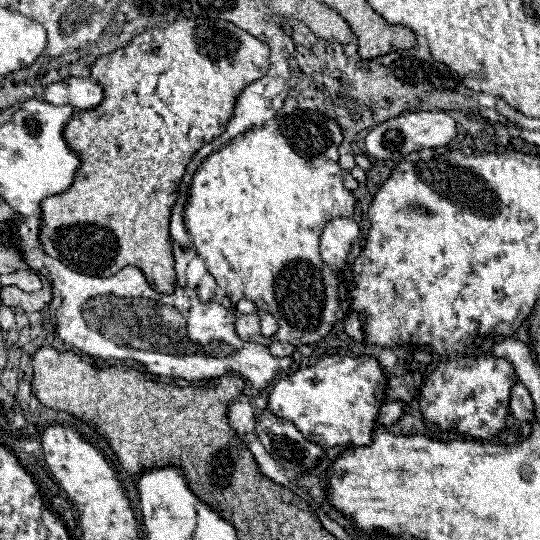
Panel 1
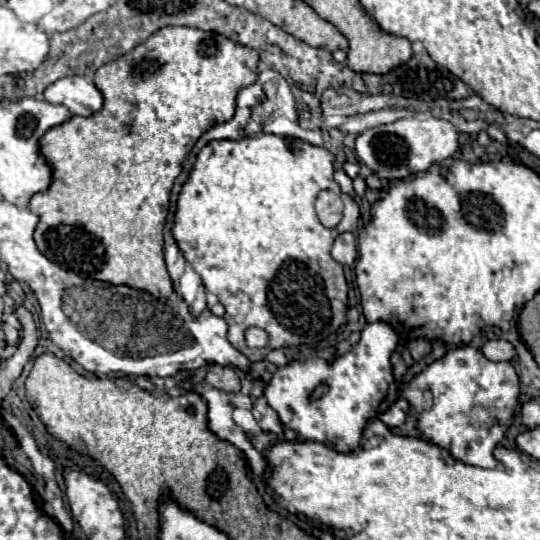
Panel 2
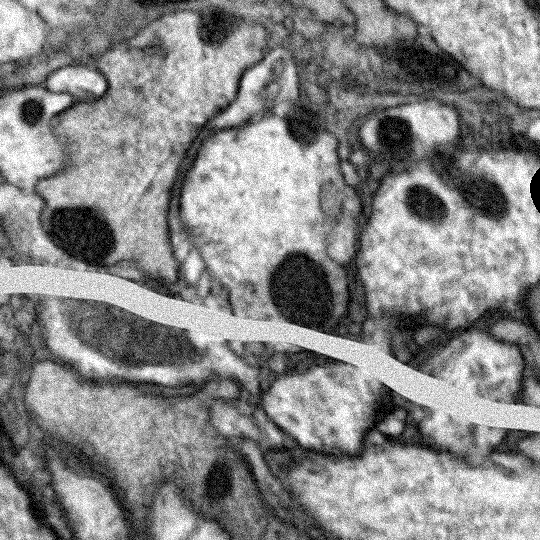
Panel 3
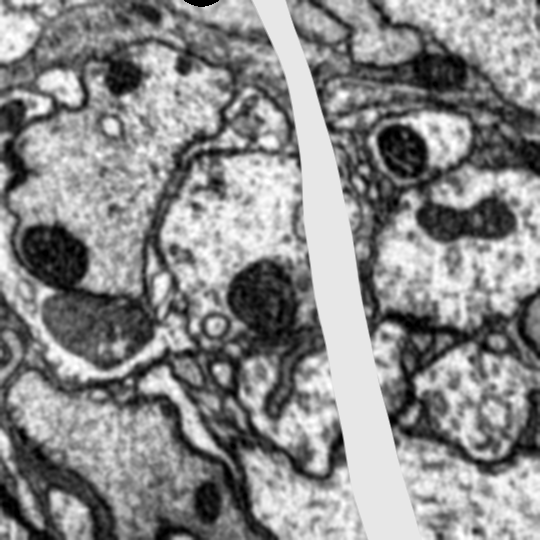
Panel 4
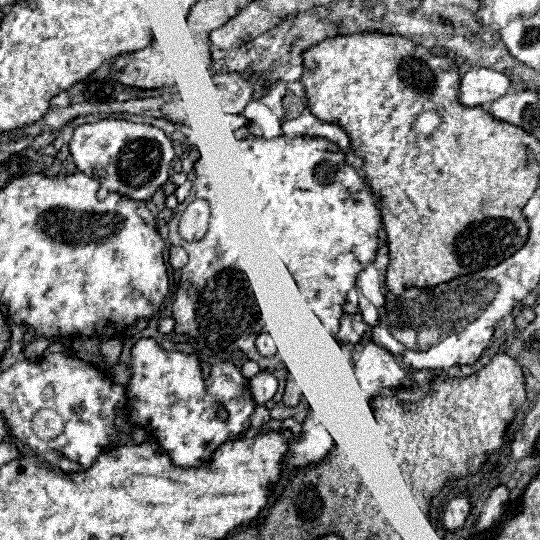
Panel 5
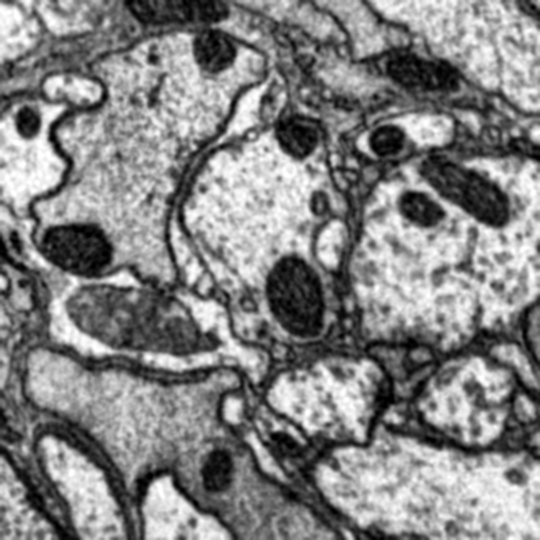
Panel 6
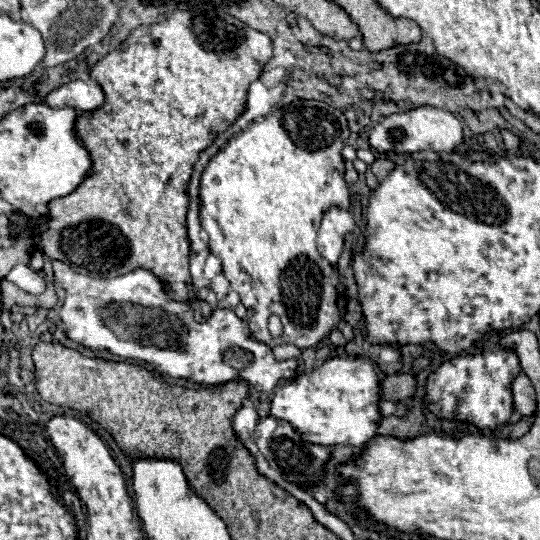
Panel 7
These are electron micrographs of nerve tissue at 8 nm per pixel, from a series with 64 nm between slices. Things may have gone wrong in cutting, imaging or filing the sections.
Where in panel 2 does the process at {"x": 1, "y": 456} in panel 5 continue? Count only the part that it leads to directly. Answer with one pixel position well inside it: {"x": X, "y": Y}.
{"x": 539, "y": 443}

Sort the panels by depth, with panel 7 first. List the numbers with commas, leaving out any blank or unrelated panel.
7, 1, 6, 3, 2, 4, 5

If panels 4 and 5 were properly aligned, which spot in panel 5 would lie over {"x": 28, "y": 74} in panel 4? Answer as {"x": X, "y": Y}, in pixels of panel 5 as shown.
{"x": 517, "y": 78}

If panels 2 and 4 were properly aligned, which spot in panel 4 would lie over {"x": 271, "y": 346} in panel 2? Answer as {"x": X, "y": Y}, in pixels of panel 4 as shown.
{"x": 230, "y": 337}

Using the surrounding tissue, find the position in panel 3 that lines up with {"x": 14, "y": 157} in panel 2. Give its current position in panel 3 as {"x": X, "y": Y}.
{"x": 18, "y": 142}

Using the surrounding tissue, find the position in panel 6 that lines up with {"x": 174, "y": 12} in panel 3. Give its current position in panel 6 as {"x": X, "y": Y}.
{"x": 172, "y": 32}

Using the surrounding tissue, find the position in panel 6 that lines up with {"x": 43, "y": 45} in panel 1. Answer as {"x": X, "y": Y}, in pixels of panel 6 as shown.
{"x": 43, "y": 37}

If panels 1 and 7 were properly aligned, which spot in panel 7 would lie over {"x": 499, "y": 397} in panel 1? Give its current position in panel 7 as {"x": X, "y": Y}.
{"x": 506, "y": 389}

